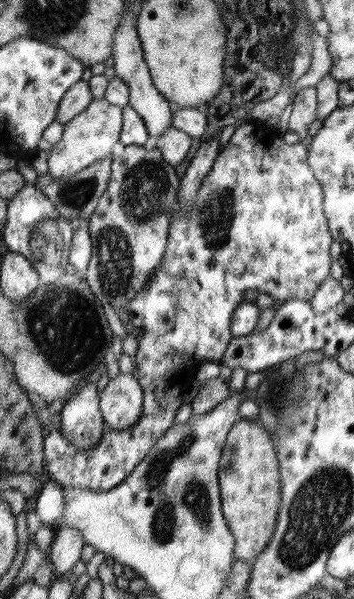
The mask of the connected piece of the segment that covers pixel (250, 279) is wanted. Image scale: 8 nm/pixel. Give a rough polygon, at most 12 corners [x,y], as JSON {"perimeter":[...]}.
{"perimeter":[[237,124],[129,303],[144,413],[46,471],[116,488],[219,362],[247,289],[311,301],[336,263],[300,142]]}

